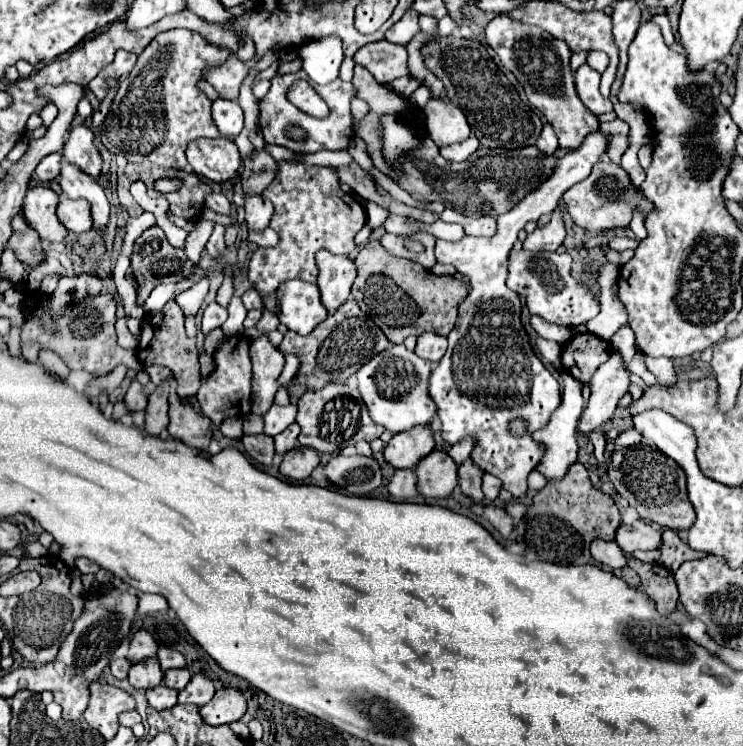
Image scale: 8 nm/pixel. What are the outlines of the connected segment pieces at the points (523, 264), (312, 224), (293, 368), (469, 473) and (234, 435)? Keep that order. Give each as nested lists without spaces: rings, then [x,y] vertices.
[[[511,252],[507,286],[525,298],[533,316],[557,326],[579,326],[599,314],[599,302],[591,290],[571,276],[571,256],[567,252]]]
[[[281,160],[273,182],[263,190],[263,196],[275,206],[269,226],[279,234],[277,246],[257,248],[249,260],[249,282],[263,300],[277,292],[277,288],[287,280],[297,278],[317,282],[315,252],[321,248],[341,250],[345,246],[343,252],[351,254],[355,250],[353,238],[367,222],[363,204],[355,196],[341,192],[333,168],[307,166],[297,160]]]
[[[284,353],[283,355],[285,358],[285,366],[278,378],[278,382],[280,387],[287,387],[292,377],[295,375],[300,362],[295,354]]]
[[[471,458],[465,460],[459,466],[459,488],[463,490],[463,494],[467,494],[469,498],[473,498],[475,502],[483,500],[481,476],[483,476],[483,472],[479,470],[479,466],[475,466],[475,462]]]
[[[226,418],[221,426],[219,426],[222,434],[231,439],[241,439],[243,433],[243,419],[242,418]]]

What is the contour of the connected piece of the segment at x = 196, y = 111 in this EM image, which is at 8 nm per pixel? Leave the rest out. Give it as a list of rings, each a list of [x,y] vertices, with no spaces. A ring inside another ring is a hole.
[[[175,28],[175,30],[167,30],[163,34],[157,34],[149,42],[149,46],[139,54],[139,60],[137,60],[133,72],[121,80],[119,90],[111,102],[109,114],[101,124],[103,136],[129,162],[135,162],[135,164],[153,162],[163,168],[183,170],[187,164],[185,148],[191,140],[201,138],[201,136],[205,136],[205,138],[221,136],[211,118],[211,100],[203,92],[197,90],[197,82],[201,80],[201,70],[205,66],[221,64],[223,60],[227,60],[227,56],[229,56],[227,50],[209,44],[201,34],[185,30],[185,28]]]

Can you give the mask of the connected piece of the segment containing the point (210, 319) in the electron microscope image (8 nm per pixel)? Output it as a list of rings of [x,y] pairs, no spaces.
[[[211,302],[211,304],[205,308],[203,318],[201,318],[201,330],[203,330],[203,334],[207,336],[209,332],[221,328],[225,320],[227,320],[227,310],[225,310],[223,306],[219,306],[217,302]]]

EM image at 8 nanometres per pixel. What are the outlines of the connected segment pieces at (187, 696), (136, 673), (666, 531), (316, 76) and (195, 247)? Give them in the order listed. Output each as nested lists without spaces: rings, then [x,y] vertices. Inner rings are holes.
[[[193,674],[191,682],[179,692],[179,704],[205,706],[215,694],[215,684],[205,674]]]
[[[147,658],[129,668],[129,684],[135,688],[153,688],[163,682],[163,672],[157,658]]]
[[[663,528],[663,542],[659,550],[661,550],[661,564],[667,566],[667,570],[671,572],[675,572],[683,562],[703,556],[699,552],[693,552],[685,542],[681,542],[677,532],[671,528]]]
[[[321,38],[299,48],[301,68],[315,84],[329,84],[339,74],[339,64],[344,59],[339,38]]]
[[[201,220],[201,222],[197,222],[197,228],[187,236],[183,250],[185,250],[185,254],[187,254],[193,262],[199,260],[199,254],[201,254],[201,250],[203,250],[205,244],[207,244],[207,240],[209,240],[209,236],[211,236],[211,232],[213,232],[213,226],[215,226],[215,222],[211,222],[211,220]]]

